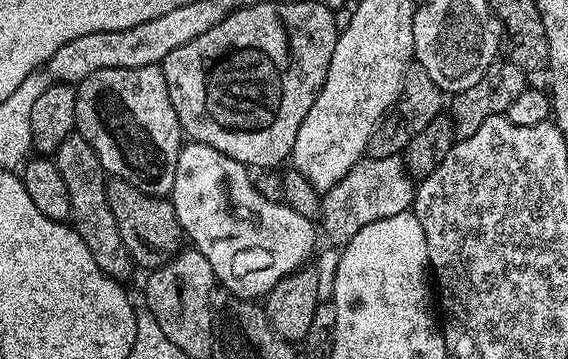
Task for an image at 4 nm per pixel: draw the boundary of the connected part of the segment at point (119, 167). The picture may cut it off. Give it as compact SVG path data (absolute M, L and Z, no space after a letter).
M148 65L134 69L95 71L95 75L87 75L87 79L83 79L76 86L76 91L76 132L83 139L87 139L87 143L91 143L106 174L110 178L118 177L131 183L131 187L146 193L148 197L168 198L175 183L175 163L179 159L183 134L179 115L175 115L175 107L167 91L167 79L162 75L160 68Z

